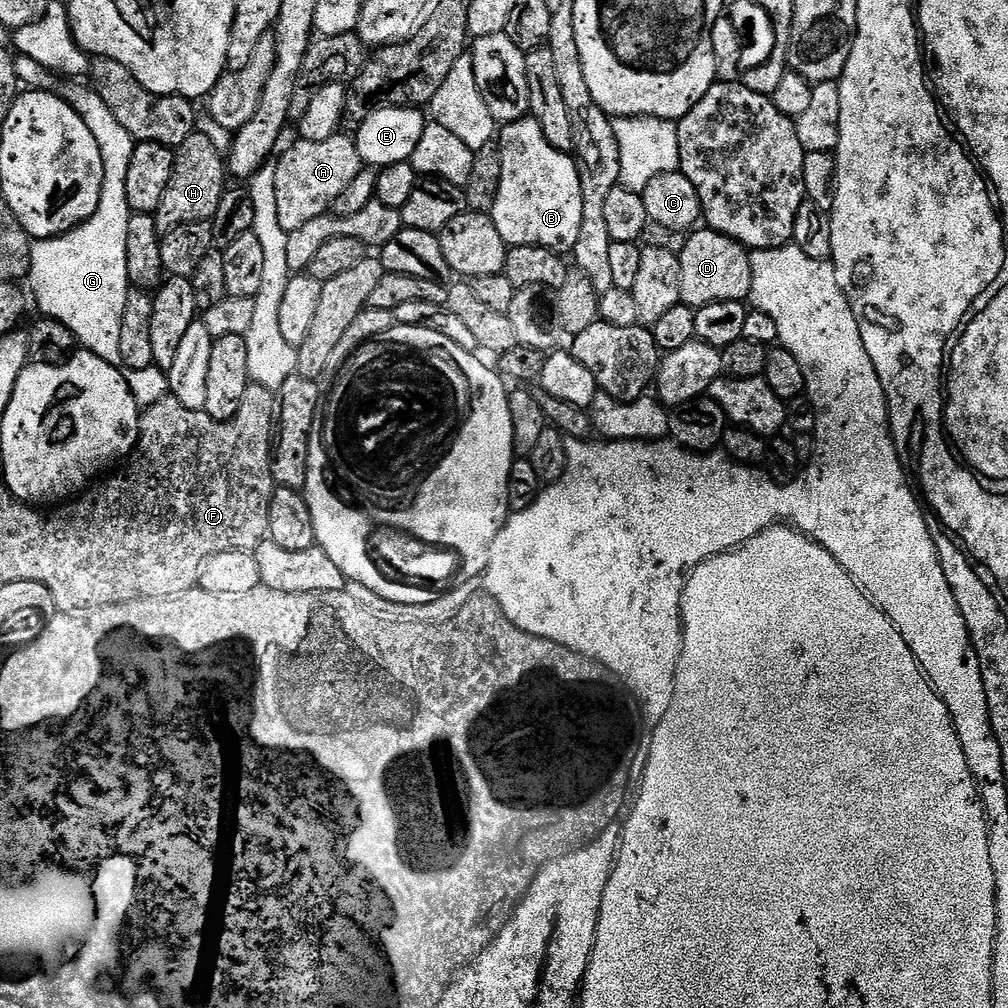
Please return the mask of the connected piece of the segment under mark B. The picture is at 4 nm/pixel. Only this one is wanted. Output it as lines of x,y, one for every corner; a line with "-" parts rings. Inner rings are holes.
531,118
511,121
498,132
498,143
502,154
502,182
498,186
498,198
491,210
498,234
511,247
542,246
551,252
571,253
574,242
578,242
578,230
582,227
582,182
580,167
569,153
554,150
542,134
542,126

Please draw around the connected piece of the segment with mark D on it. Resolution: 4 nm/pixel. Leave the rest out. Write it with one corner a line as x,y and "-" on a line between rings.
704,226
689,235
686,246
678,255
682,270
681,304
698,309
702,306
710,306
714,302
747,301
749,299
752,285
750,252
734,238

